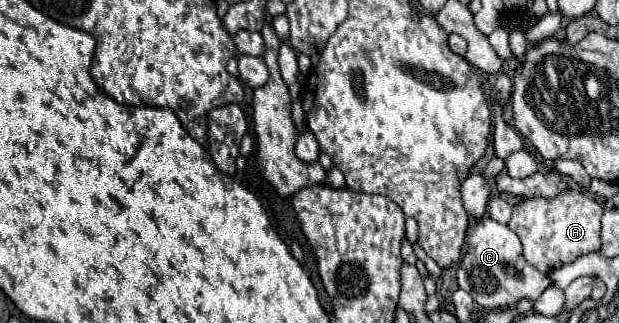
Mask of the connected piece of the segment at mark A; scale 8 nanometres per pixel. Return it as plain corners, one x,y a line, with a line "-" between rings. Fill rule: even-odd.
565,189
553,199
545,197
523,199
519,205
513,207
509,229
519,235
523,243
525,261
535,269
539,269
541,273
549,273
557,267
573,263
581,255
599,251
601,215
603,215
603,205
599,201
577,189

